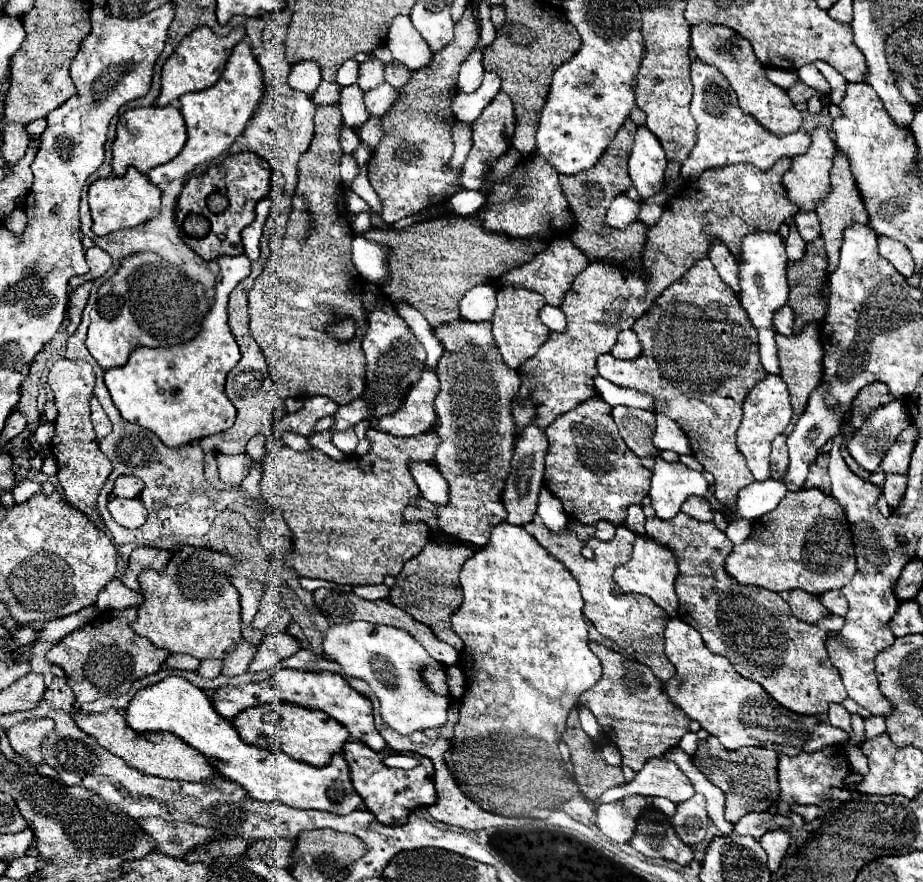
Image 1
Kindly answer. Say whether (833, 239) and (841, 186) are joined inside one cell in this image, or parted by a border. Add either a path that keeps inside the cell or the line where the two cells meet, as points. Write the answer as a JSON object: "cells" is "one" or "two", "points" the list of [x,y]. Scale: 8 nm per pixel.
{"cells":"one","points":[[836,213]]}

